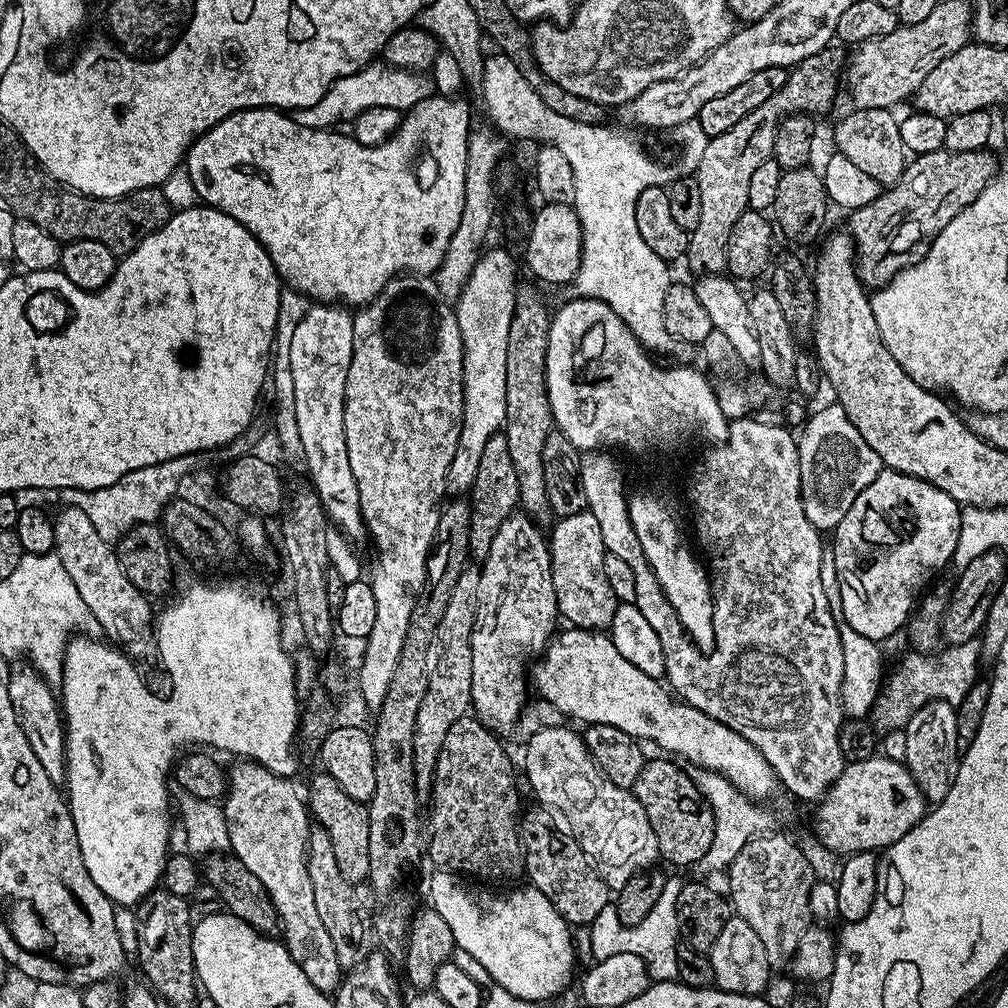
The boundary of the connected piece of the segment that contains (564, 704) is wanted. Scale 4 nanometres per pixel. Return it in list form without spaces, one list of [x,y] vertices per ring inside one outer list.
[[[574,627],[567,631],[549,643],[542,658],[535,661],[536,669],[533,672],[531,669],[530,680],[540,691],[537,692],[539,699],[554,703],[567,718],[581,720],[581,725],[618,726],[618,730],[638,741],[653,740],[668,751],[665,753],[681,761],[689,760],[697,769],[719,772],[753,801],[764,802],[767,796],[775,794],[776,772],[742,734],[674,698],[659,679],[642,673],[622,658],[610,636],[603,631]]]

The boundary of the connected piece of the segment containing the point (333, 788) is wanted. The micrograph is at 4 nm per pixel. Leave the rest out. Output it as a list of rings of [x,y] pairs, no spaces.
[[[317,771],[312,785],[306,788],[306,803],[311,815],[319,827],[330,834],[330,842],[334,842],[334,858],[338,858],[338,867],[346,878],[353,882],[368,880],[370,870],[370,822],[365,805],[357,802],[329,772]]]

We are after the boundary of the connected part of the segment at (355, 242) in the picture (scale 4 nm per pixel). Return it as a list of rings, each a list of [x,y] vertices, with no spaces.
[[[433,94],[403,113],[400,126],[389,136],[386,142],[378,146],[362,146],[351,136],[343,136],[327,128],[311,128],[300,126],[292,120],[291,115],[274,108],[249,108],[243,112],[235,112],[226,117],[196,139],[188,149],[186,170],[194,182],[197,197],[207,207],[216,208],[220,212],[230,214],[270,254],[277,274],[287,287],[300,291],[312,302],[339,301],[344,306],[363,306],[369,304],[385,286],[401,274],[432,274],[444,260],[447,246],[458,229],[462,218],[463,202],[466,198],[467,150],[470,128],[468,128],[468,108],[460,98]]]

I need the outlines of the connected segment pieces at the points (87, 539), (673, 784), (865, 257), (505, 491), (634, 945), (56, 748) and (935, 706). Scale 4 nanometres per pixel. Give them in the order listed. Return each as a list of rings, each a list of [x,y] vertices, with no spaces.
[[[71,506],[61,507],[60,513],[55,513],[54,527],[56,529],[56,546],[54,554],[66,566],[66,574],[70,574],[70,582],[78,589],[82,602],[86,602],[88,615],[93,621],[100,623],[113,645],[119,646],[129,657],[137,658],[148,647],[154,644],[154,608],[153,601],[130,578],[126,578],[126,570],[116,557],[116,549],[107,544],[94,530],[90,518],[82,514],[82,510]]]
[[[649,759],[642,766],[642,774],[634,782],[631,792],[642,802],[650,826],[654,826],[654,838],[658,838],[658,850],[663,859],[672,864],[699,865],[715,836],[715,816],[708,800],[700,792],[693,777],[679,768],[675,759]]]
[[[991,151],[922,153],[909,159],[897,184],[885,187],[870,206],[851,213],[847,231],[856,245],[856,272],[868,290],[884,287],[904,268],[914,266],[930,250],[932,239],[964,209],[998,171]]]
[[[503,431],[496,432],[482,449],[482,458],[478,465],[478,474],[474,478],[474,486],[470,493],[472,521],[470,522],[471,555],[477,558],[487,556],[490,542],[494,542],[494,534],[498,534],[498,526],[506,522],[508,516],[517,511],[520,503],[518,490],[518,474],[514,474],[514,461],[510,458],[510,442]]]
[[[669,875],[663,884],[662,895],[654,904],[646,918],[638,924],[624,924],[618,918],[616,907],[613,903],[602,908],[598,918],[590,925],[591,944],[589,946],[592,958],[597,961],[606,959],[614,954],[630,952],[638,954],[649,964],[649,975],[655,979],[677,979],[677,950],[680,945],[680,927],[677,922],[678,895],[681,894],[685,883],[683,877]]]
[[[35,667],[12,668],[10,674],[10,706],[14,706],[17,718],[20,719],[22,730],[26,734],[26,742],[30,742],[30,750],[38,757],[42,770],[60,786],[65,783],[68,775],[68,759],[66,758],[66,738],[64,737],[64,717],[61,705],[53,685],[49,684]]]
[[[932,700],[912,715],[904,727],[905,761],[911,776],[918,782],[925,801],[938,805],[949,794],[960,765],[960,747],[957,742],[955,705],[945,700]]]

